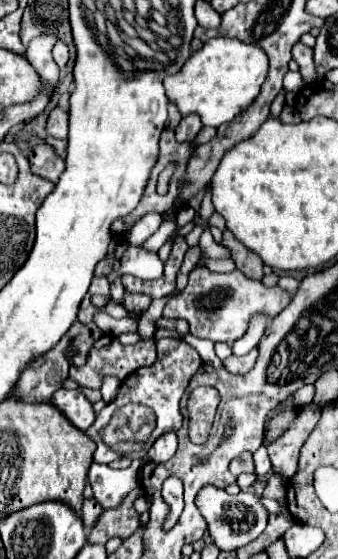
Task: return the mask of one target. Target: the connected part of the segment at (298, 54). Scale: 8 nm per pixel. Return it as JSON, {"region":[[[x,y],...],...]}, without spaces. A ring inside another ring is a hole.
{"region":[[[296,42],[296,46],[292,48],[292,58],[298,62],[300,66],[300,74],[302,78],[310,84],[316,80],[316,70],[314,70],[314,60],[312,60],[312,48]]]}

